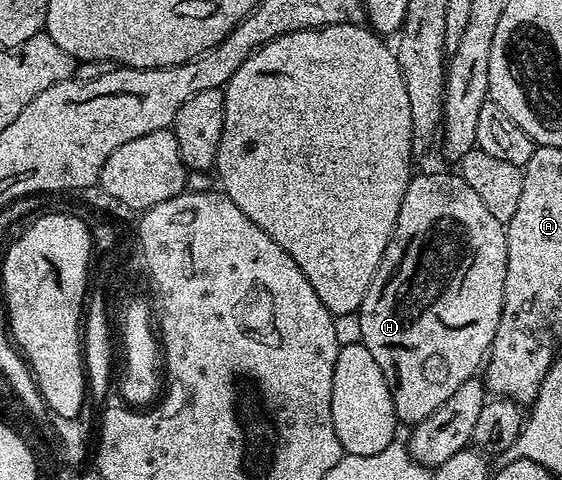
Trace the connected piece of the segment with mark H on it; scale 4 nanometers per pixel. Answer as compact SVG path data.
M417 173L408 182L406 196L402 196L402 208L398 212L396 226L392 230L392 238L388 241L386 252L374 272L374 280L370 280L370 288L362 300L358 311L361 320L361 342L370 348L370 356L382 368L382 376L392 393L394 412L401 423L415 424L426 420L434 408L442 408L466 380L470 380L481 369L482 363L488 357L488 350L492 346L494 336L498 332L498 320L502 316L504 303L504 289L506 288L506 226L505 223L494 220L494 216L478 200L474 188L466 184L466 180L459 173L452 174L420 174Z

